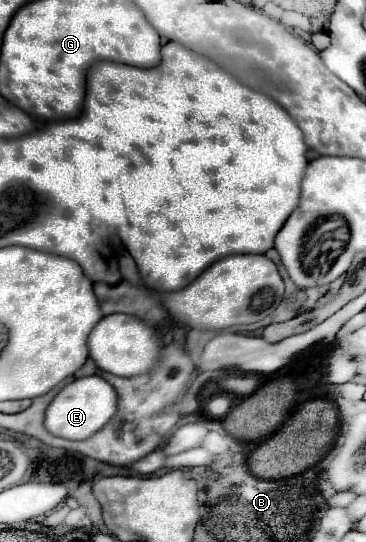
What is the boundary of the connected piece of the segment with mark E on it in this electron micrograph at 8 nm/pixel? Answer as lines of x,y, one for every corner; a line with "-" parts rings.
90,375
90,377
82,377
82,379
72,381
54,397
50,407
46,409
44,425
56,437
82,441
82,439
92,437
106,423
110,423
112,417
116,415
116,411
118,411
116,389
106,379
102,379
100,375

